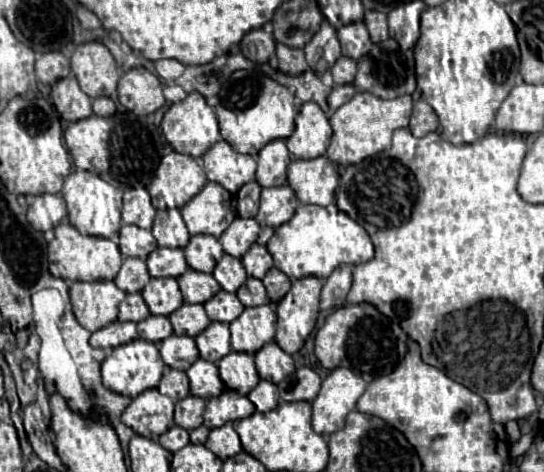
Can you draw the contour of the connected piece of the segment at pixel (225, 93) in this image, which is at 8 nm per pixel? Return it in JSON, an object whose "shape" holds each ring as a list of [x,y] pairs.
{"shape":[[[260,69],[236,71],[222,85],[216,115],[224,141],[228,141],[234,151],[256,157],[266,143],[274,139],[288,139],[292,135],[296,117],[294,95],[284,85],[264,75]]]}

